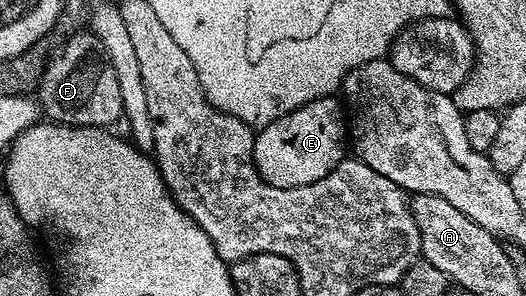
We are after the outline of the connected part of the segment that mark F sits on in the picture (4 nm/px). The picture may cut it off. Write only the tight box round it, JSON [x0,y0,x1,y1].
[36,31,122,127]

